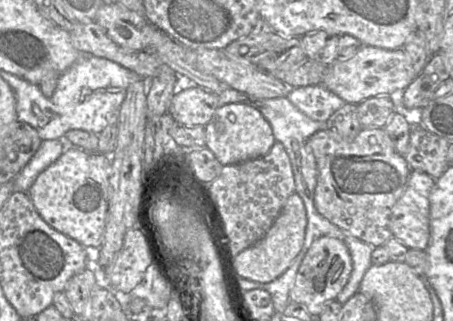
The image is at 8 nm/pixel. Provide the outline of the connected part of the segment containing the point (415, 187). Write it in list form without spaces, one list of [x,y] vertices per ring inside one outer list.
[[[411,170],[406,189],[392,208],[392,236],[409,249],[425,250],[430,239],[429,196],[435,179],[423,171]]]

